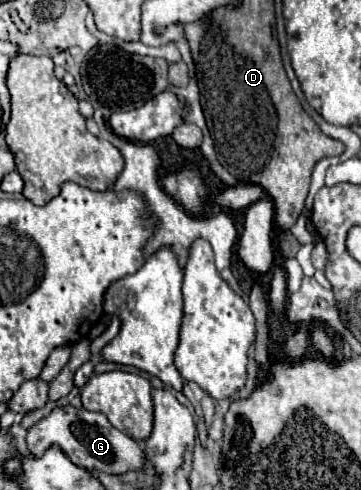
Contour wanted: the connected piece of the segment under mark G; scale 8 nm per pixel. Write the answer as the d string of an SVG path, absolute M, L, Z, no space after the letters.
M74 406L54 408L46 418L36 422L28 430L26 444L34 456L40 456L46 448L50 448L50 444L58 444L74 464L84 466L90 471L124 474L130 468L134 470L144 468L144 452L140 450L138 442L128 434L116 430L104 414L90 412L86 408L74 408Z

